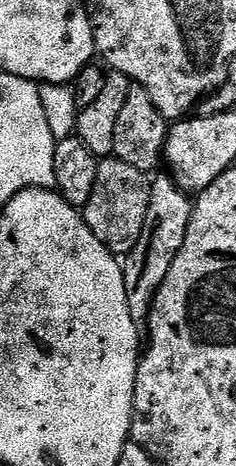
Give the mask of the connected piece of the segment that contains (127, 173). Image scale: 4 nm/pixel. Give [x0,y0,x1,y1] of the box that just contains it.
[81,157,150,257]

